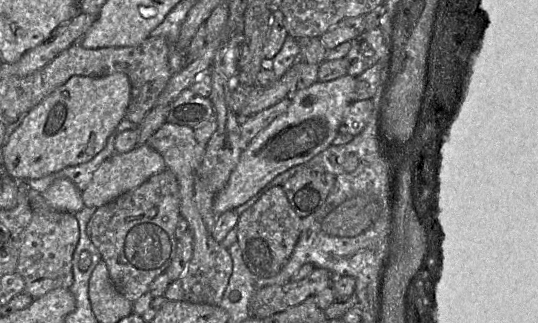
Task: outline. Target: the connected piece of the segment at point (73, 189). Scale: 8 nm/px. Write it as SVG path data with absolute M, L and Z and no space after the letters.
M69 179L55 181L46 192L42 194L46 203L56 211L75 214L85 206L82 200L82 191Z

